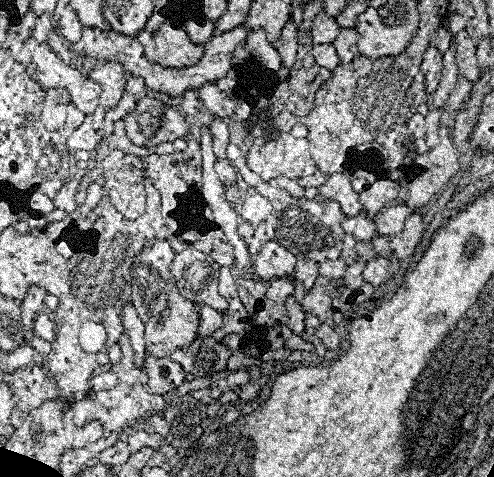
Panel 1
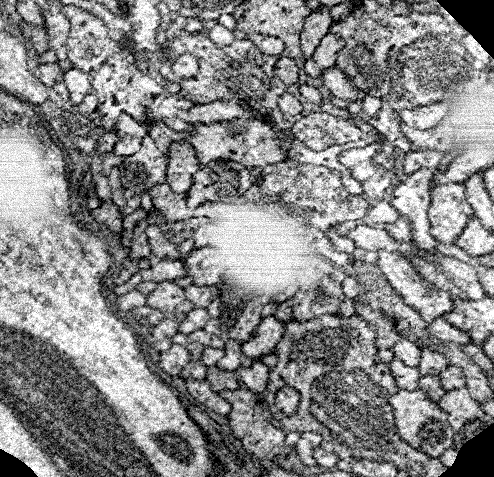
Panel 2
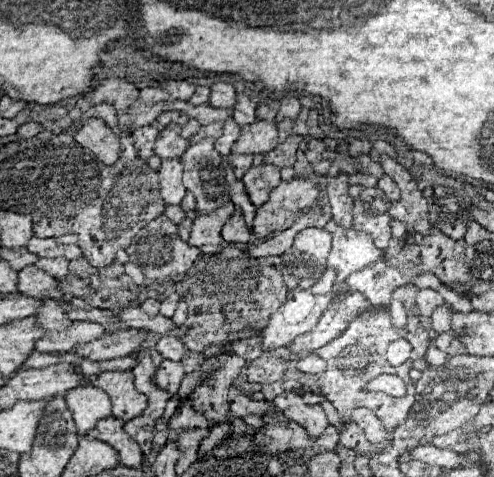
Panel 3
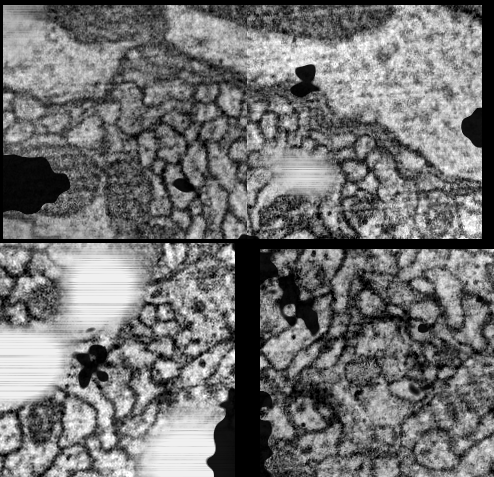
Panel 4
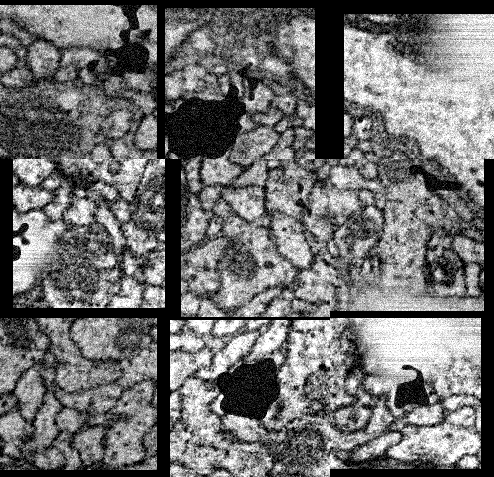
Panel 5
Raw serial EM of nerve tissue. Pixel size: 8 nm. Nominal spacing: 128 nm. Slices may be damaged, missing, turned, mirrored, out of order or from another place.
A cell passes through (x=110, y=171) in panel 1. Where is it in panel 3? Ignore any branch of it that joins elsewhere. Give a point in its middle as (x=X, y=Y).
(x=267, y=370)

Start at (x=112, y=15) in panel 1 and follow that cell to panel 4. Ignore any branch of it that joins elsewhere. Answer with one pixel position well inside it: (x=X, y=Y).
(x=75, y=459)

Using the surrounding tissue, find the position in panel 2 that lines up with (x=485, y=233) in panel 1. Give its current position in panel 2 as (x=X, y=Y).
(x=198, y=471)

